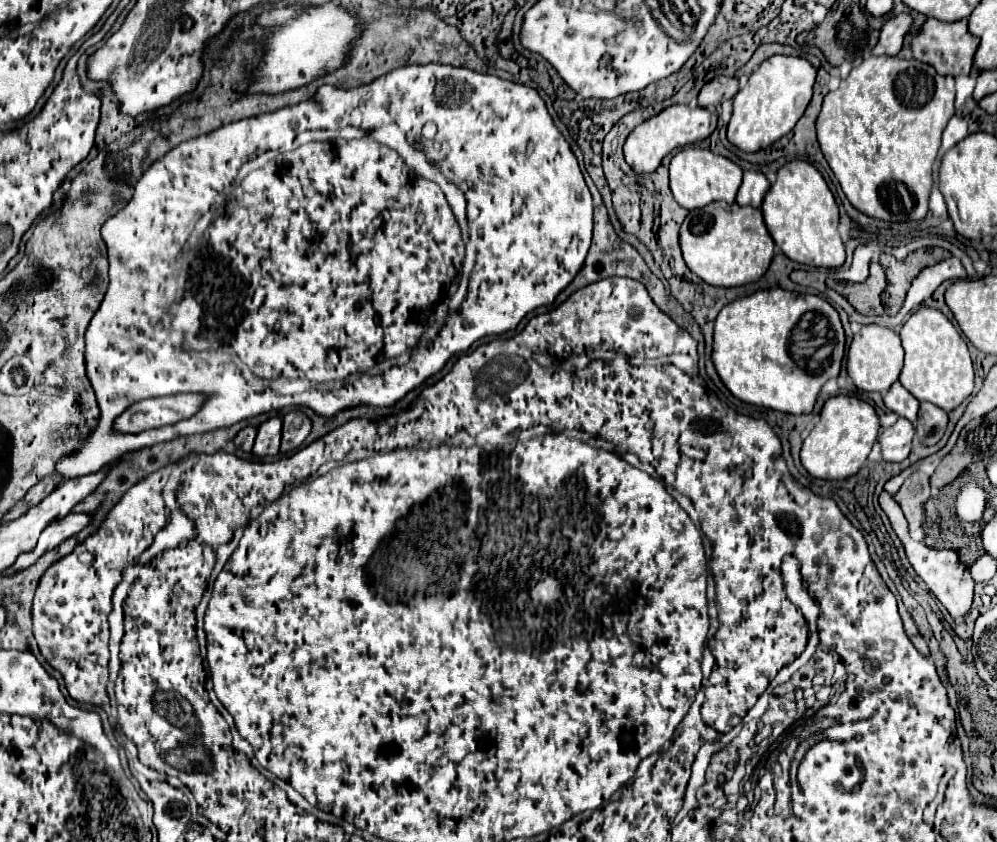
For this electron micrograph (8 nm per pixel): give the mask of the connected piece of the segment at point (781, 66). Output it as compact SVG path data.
M772 56L748 78L748 84L734 96L734 110L728 124L728 140L744 152L758 152L786 136L802 118L814 86L816 70L798 56Z

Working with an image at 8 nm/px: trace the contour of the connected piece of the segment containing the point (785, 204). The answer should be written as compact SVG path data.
M792 160L782 166L762 202L762 214L774 244L790 260L818 268L838 268L844 264L844 244L838 236L838 206L822 174L812 164Z

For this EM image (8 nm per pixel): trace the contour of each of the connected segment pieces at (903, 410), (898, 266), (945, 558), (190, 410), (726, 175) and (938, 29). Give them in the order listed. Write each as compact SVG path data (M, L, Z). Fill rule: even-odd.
M900 382L890 386L890 390L884 394L884 404L892 412L896 412L898 416L902 416L902 418L906 418L910 422L916 422L918 400L908 390L904 390L904 386Z
M922 248L922 250L908 254L904 260L896 260L890 254L882 254L880 264L888 278L886 298L884 298L886 314L894 316L900 310L904 296L910 288L910 282L914 280L914 276L920 274L920 270L924 270L926 266L936 264L940 260L946 260L948 256L950 256L950 252L946 252L942 248Z
M882 492L878 500L880 500L882 510L884 510L886 516L890 518L892 528L894 528L896 536L900 538L900 542L902 542L902 546L904 546L904 550L906 550L908 562L912 564L914 572L926 582L926 586L930 588L930 592L944 604L944 608L950 612L952 618L960 618L960 616L968 614L968 610L970 610L970 606L972 606L974 580L972 580L972 576L970 576L970 570L958 560L958 554L952 552L952 550L932 550L932 548L928 548L926 544L914 542L914 540L908 536L906 518L904 518L900 506L894 502L894 498L892 498L888 492Z
M174 394L164 398L148 398L144 402L132 404L118 420L118 432L138 434L142 430L160 428L166 424L176 424L190 418L202 406L204 398L200 394Z
M688 146L680 150L670 162L670 190L676 202L686 210L702 208L714 200L724 200L732 204L740 188L740 182L742 182L742 170L732 160L718 156L710 150Z
M928 18L920 26L920 30L912 36L910 48L912 48L912 56L916 60L930 64L938 74L960 76L960 74L970 74L978 42L980 40L968 32L966 20L958 20L958 22L950 22L948 24L948 22L936 20L936 18Z

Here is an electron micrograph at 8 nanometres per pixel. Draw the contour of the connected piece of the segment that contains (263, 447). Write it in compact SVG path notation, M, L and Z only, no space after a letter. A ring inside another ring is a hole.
M270 418L270 420L266 420L266 422L258 428L252 454L258 456L258 458L278 454L280 438L282 438L282 420L280 420L280 418Z

